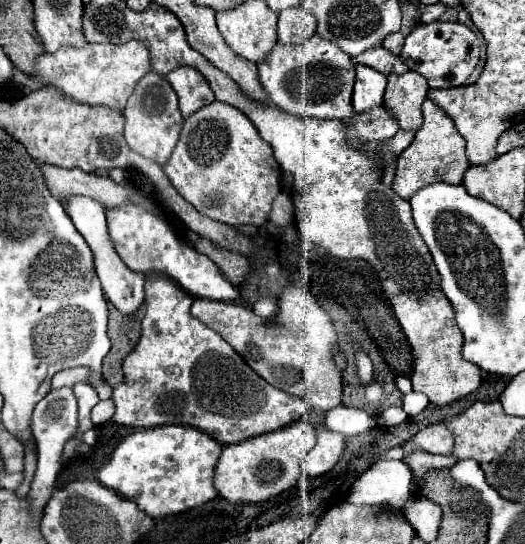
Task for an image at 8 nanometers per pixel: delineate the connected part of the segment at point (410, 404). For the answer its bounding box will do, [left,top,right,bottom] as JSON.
[404,391,430,415]

